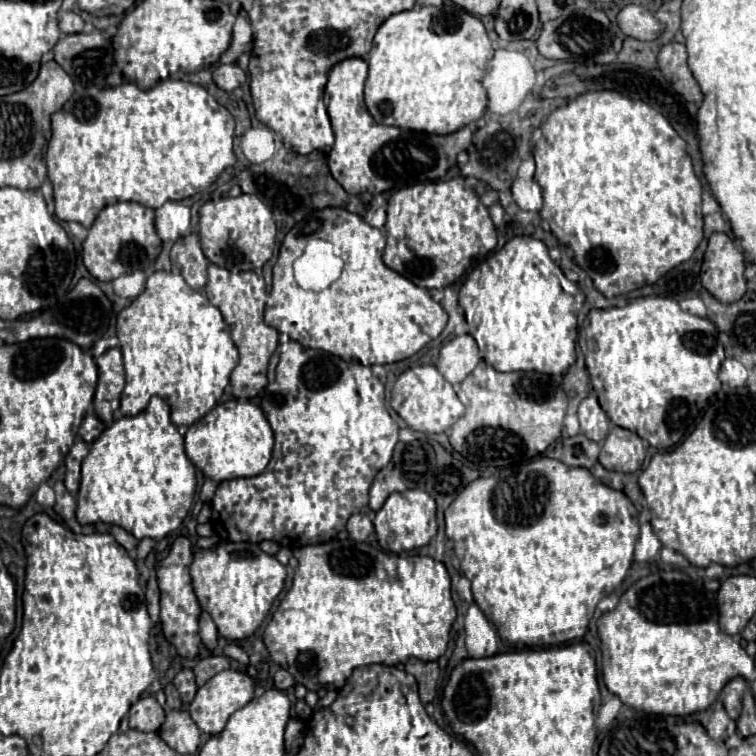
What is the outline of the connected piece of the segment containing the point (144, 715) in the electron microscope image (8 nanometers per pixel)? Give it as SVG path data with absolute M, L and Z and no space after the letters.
M146 696L140 698L136 704L132 704L128 718L130 718L130 728L142 732L156 732L164 722L164 710L154 696Z

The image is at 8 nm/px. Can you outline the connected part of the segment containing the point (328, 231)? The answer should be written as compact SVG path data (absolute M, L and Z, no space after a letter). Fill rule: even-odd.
M344 208L316 210L298 222L282 242L278 262L274 264L272 290L266 300L266 324L306 348L330 352L346 362L358 360L364 366L372 366L410 358L442 334L448 314L426 290L382 262L384 246L384 234L366 224L358 214ZM310 238L332 242L334 252L344 260L340 280L322 292L302 290L292 276L292 262L302 254Z

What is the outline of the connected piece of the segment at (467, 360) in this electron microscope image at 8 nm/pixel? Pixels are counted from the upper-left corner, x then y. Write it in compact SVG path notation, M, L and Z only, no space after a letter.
M462 334L446 342L440 350L436 368L450 384L462 382L480 362L480 350L470 334Z

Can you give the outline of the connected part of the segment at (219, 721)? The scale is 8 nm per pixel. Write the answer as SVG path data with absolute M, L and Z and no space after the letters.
M222 670L214 678L210 678L204 686L198 688L196 698L188 706L188 712L194 720L194 724L202 732L214 736L214 734L220 734L224 730L230 714L240 710L242 706L246 706L252 698L254 698L254 682L248 674L238 672L238 670Z

